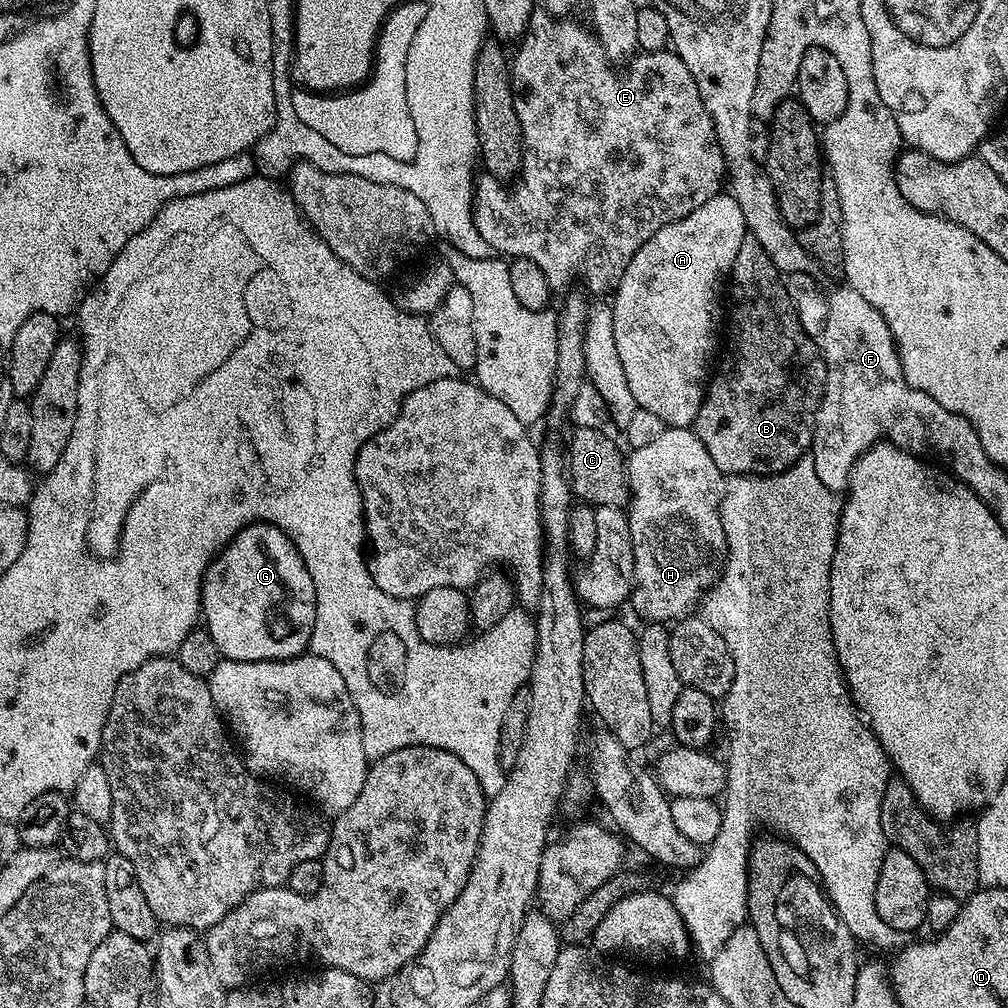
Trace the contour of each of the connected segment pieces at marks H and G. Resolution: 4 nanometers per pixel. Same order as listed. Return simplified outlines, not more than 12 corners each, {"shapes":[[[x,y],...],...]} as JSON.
{"shapes":[[[692,428],[631,449],[630,605],[684,619],[726,559],[726,476]],[[247,524],[204,570],[221,657],[309,651],[314,582],[273,524]]]}

